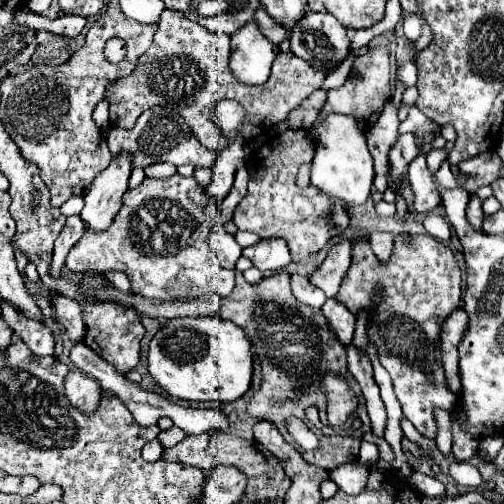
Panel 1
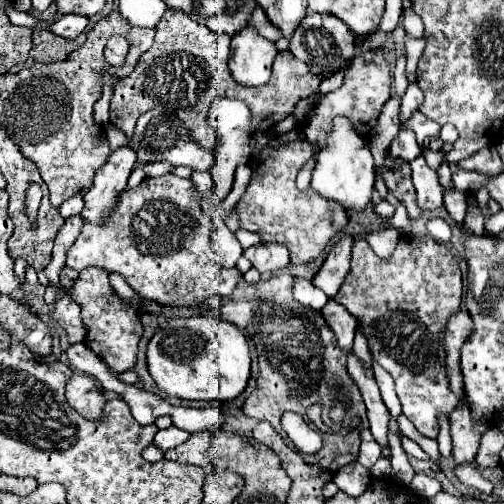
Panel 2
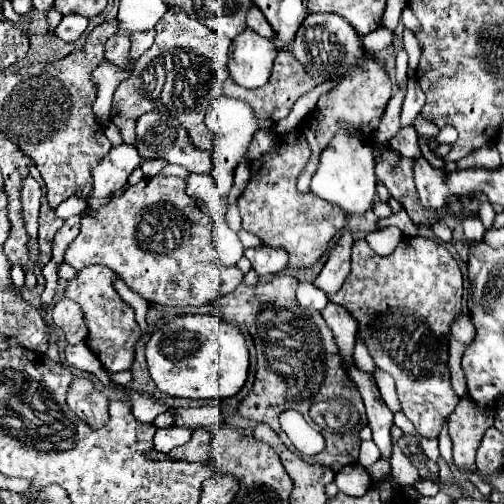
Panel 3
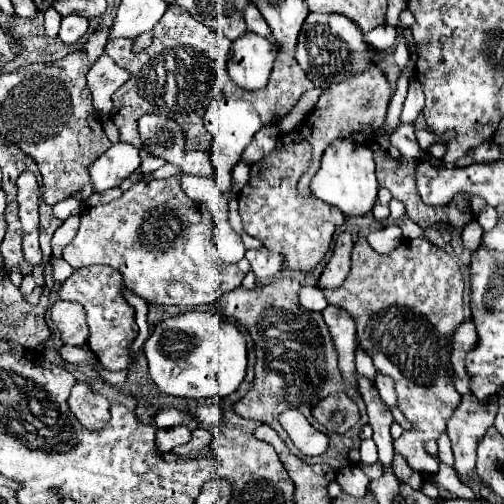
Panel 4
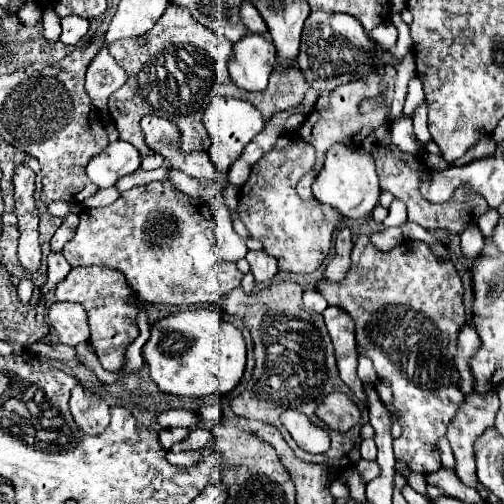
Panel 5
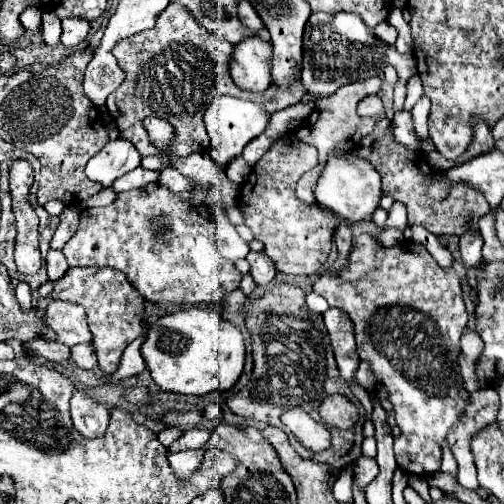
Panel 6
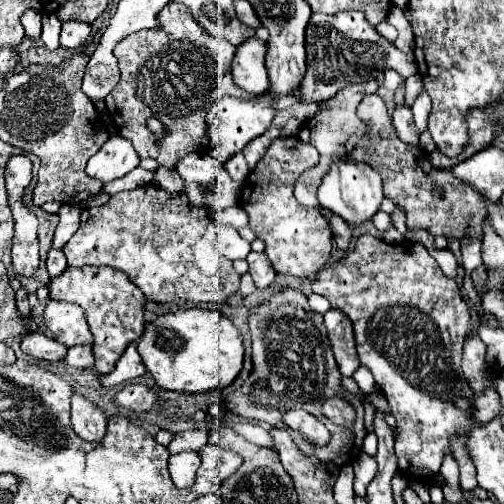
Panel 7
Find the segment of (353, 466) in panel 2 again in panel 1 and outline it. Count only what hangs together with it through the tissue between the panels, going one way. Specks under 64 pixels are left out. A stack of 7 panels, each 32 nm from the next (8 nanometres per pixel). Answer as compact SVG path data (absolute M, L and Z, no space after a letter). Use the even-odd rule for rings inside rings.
M358 460L344 462L344 464L336 466L334 470L328 470L328 476L346 494L360 494L366 486L366 480L368 480L368 466L360 464Z

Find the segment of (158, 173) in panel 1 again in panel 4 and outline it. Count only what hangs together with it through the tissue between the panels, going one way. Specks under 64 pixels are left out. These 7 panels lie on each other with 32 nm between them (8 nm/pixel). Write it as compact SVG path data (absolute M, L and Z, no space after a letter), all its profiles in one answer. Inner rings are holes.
M144 156L144 158L142 158L142 166L140 166L140 170L142 170L144 174L150 174L150 172L156 172L158 168L162 168L164 164L166 164L166 160L162 160L162 158Z

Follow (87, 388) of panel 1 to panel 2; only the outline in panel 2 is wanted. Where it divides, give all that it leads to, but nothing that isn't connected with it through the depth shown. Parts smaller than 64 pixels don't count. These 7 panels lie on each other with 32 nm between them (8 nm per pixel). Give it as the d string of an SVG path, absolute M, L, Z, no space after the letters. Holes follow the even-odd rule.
M72 374L66 384L68 404L84 418L100 418L104 406L104 392L88 374Z

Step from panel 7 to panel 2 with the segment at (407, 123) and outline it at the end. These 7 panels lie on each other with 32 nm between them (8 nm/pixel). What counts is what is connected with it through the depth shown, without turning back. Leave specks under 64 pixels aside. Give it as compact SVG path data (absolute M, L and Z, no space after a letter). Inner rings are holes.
M400 132L398 138L390 146L390 156L396 160L396 168L402 168L402 164L418 158L422 154L414 132Z

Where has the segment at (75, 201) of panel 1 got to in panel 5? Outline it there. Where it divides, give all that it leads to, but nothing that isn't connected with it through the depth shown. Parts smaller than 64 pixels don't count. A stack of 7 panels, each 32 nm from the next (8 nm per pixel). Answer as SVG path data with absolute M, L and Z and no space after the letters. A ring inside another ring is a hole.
M54 202L48 208L50 208L50 214L58 216L58 218L64 218L68 214L78 214L82 210L82 206L76 202Z

